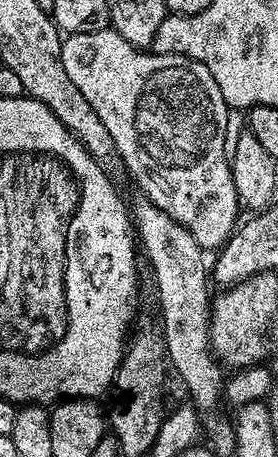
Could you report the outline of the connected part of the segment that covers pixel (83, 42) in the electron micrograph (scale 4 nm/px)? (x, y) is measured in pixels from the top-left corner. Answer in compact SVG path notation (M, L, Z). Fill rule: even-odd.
M111 29L98 33L64 35L60 40L60 60L62 69L66 69L66 77L70 77L70 81L74 81L74 85L81 91L82 97L86 97L86 101L90 101L90 109L94 109L94 113L98 113L98 117L102 117L102 125L106 125L110 137L114 137L114 145L117 153L120 154L121 164L136 178L136 183L140 186L139 194L150 200L158 209L164 210L174 222L182 224L202 248L219 249L223 247L238 226L242 204L239 197L236 196L230 156L224 148L226 145L226 117L230 108L228 102L222 97L222 89L218 89L218 81L214 81L214 77L210 77L210 69L206 69L206 65L202 65L202 61L194 61L185 55L149 53L147 50L130 45L130 41L126 41L126 37L122 37Z

